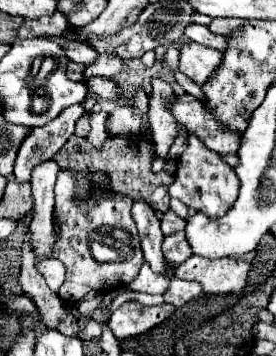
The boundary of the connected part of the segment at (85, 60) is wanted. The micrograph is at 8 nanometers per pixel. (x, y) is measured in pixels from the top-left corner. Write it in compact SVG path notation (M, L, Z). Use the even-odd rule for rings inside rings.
M58 38L58 42L62 42L62 46L66 46L66 52L68 52L68 60L72 62L78 62L78 64L84 64L84 66L90 66L96 62L98 58L98 52L90 46L84 46L84 44L74 44L74 42L66 42L62 38Z

